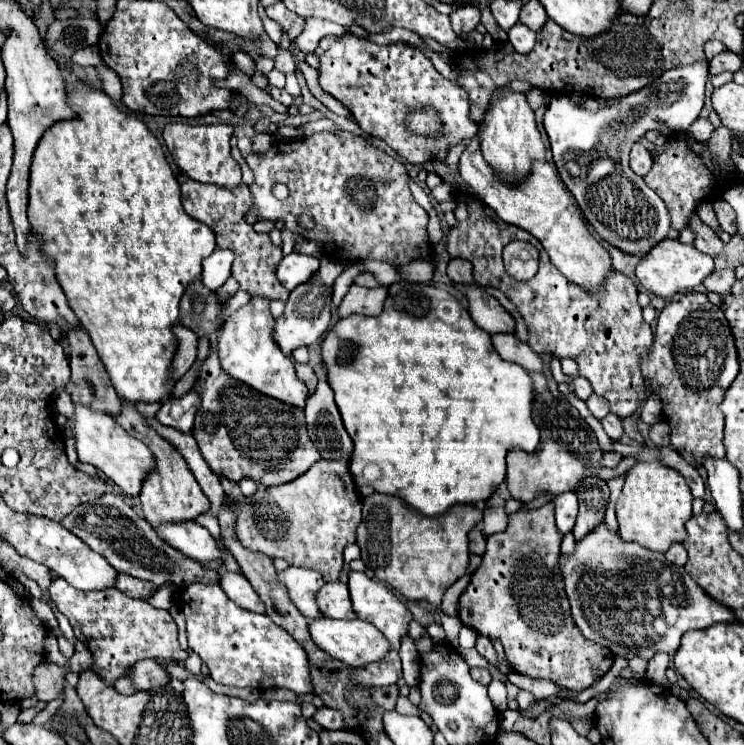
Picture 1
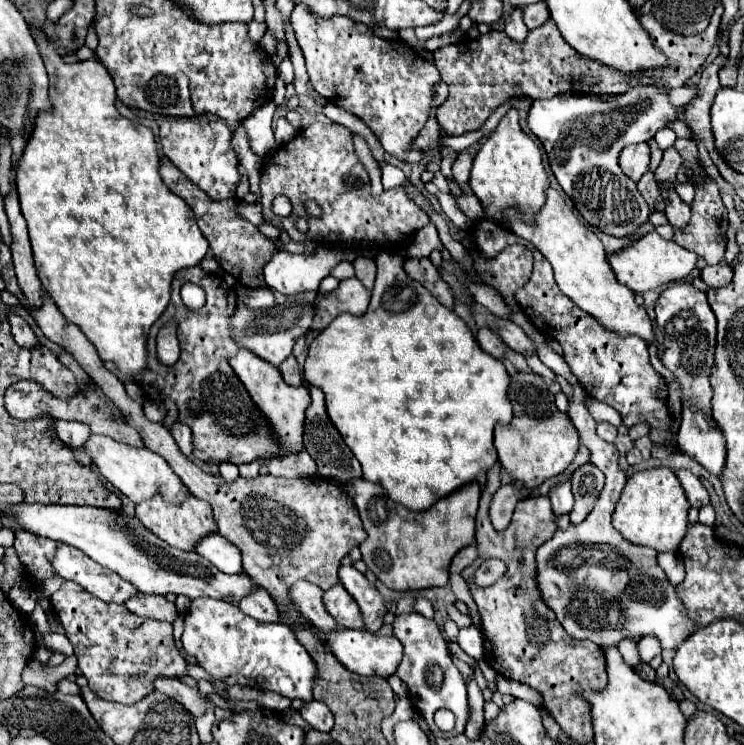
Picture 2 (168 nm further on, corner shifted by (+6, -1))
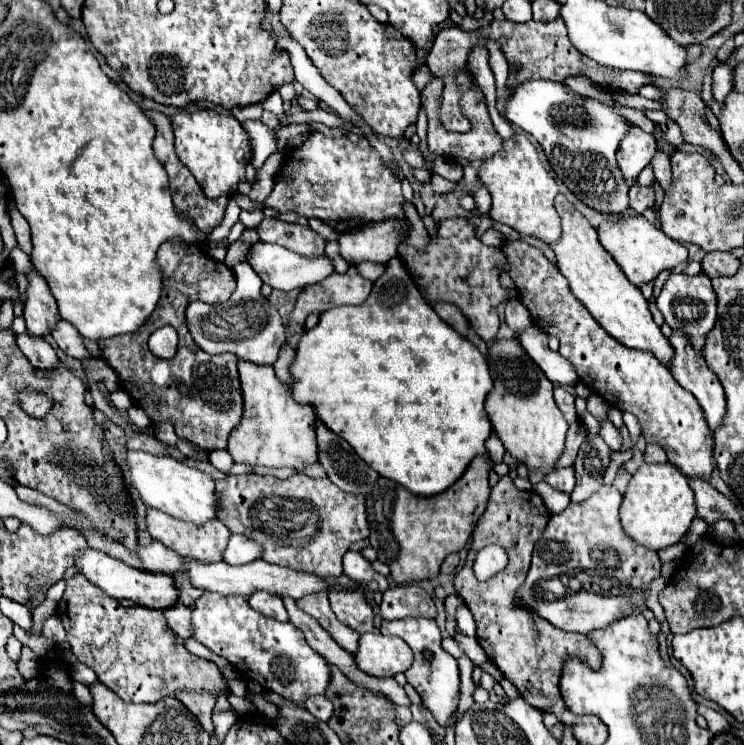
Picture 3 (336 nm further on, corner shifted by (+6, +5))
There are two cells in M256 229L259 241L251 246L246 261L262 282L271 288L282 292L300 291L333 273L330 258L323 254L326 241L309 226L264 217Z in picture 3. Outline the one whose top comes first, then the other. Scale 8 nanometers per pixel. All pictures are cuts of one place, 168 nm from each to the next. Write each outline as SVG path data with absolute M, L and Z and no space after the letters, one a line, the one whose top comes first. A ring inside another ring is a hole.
M264 217L256 229L260 242L280 244L301 256L320 257L325 250L324 238L309 226Z
M256 242L251 246L246 258L254 273L257 273L262 282L273 289L289 292L290 290L306 288L321 282L333 273L334 268L330 258L324 254L320 257L309 258L292 252L280 244Z

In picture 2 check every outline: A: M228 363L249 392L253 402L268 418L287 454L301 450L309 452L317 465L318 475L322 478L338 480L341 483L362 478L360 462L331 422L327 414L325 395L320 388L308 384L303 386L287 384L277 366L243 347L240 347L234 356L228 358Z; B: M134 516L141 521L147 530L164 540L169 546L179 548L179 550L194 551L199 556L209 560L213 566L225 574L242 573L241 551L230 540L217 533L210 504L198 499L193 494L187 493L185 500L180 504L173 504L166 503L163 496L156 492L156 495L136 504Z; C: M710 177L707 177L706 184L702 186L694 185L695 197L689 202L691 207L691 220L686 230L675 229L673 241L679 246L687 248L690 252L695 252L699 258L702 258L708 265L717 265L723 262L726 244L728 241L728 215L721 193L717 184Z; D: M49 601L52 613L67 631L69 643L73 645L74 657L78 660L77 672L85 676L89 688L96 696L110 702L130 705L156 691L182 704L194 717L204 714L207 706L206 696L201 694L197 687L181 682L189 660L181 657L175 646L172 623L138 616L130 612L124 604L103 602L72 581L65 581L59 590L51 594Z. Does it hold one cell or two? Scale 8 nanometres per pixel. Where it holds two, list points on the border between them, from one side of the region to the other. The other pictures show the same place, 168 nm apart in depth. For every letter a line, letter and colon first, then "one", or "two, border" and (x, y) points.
A: two, border (307, 384), (310, 402), (304, 411), (302, 426), (301, 439), (304, 449)
B: two, border (216, 531), (203, 535), (194, 544), (194, 550)
C: one
D: two, border (180, 678), (178, 676), (159, 675), (152, 682), (151, 685), (154, 690)

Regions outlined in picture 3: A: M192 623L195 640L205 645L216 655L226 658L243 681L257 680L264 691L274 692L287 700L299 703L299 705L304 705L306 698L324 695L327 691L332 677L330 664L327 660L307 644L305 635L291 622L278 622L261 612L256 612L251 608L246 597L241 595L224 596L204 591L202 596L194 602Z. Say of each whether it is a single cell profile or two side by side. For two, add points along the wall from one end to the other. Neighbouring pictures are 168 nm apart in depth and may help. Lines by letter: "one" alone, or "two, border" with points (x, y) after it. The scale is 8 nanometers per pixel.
A: one

